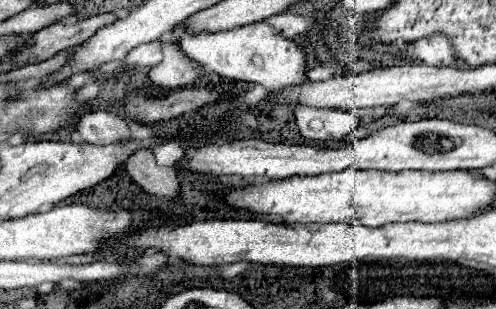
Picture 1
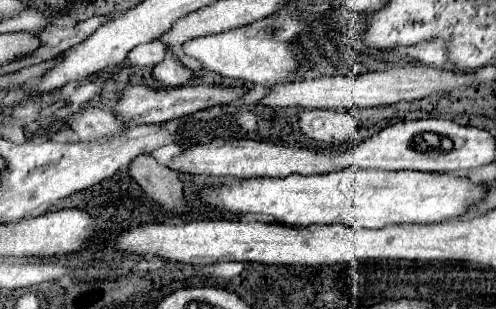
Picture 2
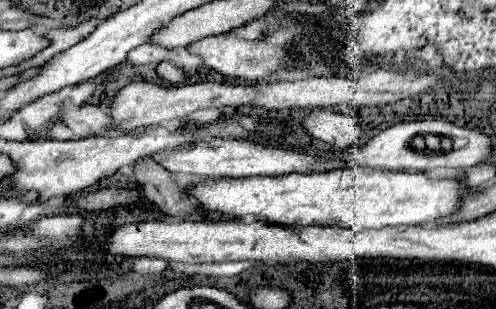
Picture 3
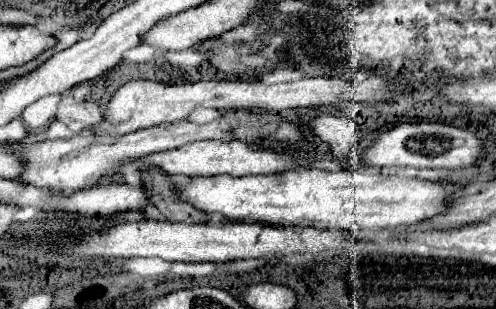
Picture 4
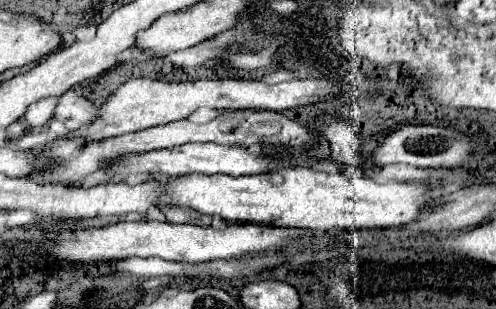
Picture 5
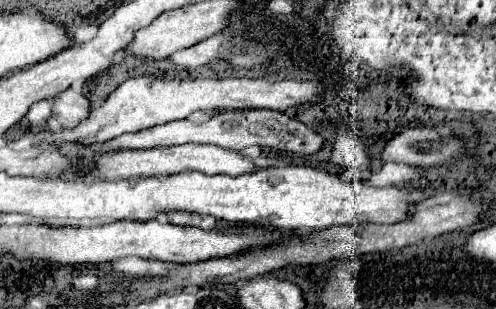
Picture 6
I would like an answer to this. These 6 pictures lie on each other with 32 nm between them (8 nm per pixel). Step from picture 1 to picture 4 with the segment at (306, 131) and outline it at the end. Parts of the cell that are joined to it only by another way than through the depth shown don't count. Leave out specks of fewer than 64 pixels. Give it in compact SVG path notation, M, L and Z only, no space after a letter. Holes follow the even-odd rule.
M320 114L320 116L312 118L310 130L320 140L330 144L332 154L336 158L358 160L354 156L354 148L356 148L356 142L358 142L358 130L356 130L352 118L334 116L334 114Z

